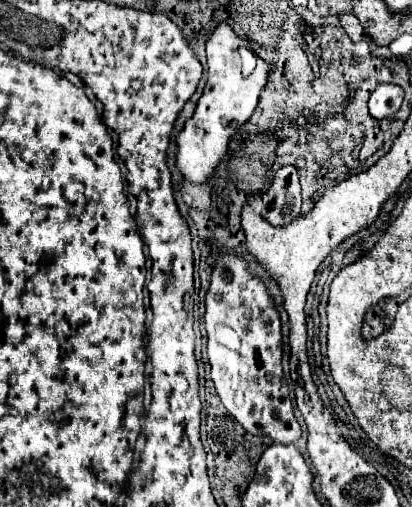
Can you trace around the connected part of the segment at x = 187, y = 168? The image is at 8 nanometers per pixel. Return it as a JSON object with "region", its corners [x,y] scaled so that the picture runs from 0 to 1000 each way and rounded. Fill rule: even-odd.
{"region":[[[536,43],[502,79],[502,126],[507,158],[498,181],[478,201],[473,225],[464,237],[454,237],[449,252],[430,268],[430,331],[473,363],[502,359],[522,327],[541,316],[556,272],[614,225],[653,146],[653,130],[604,95],[604,83],[580,75],[546,43]]]}

